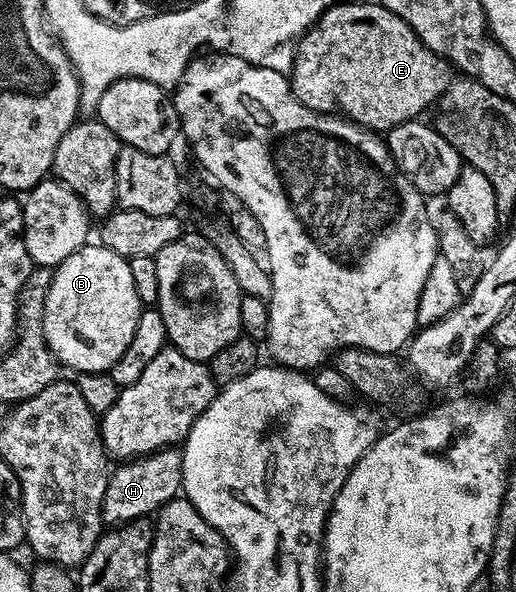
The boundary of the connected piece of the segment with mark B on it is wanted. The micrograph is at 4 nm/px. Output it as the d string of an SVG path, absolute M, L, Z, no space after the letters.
M102 244L94 245L80 247L54 267L41 319L55 361L79 374L104 373L121 360L121 352L137 332L141 309L128 259Z

